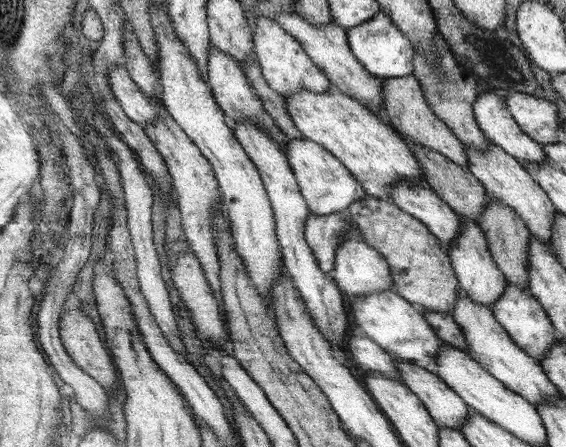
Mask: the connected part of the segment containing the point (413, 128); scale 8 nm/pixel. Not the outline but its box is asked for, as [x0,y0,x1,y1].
[383,74,468,167]

